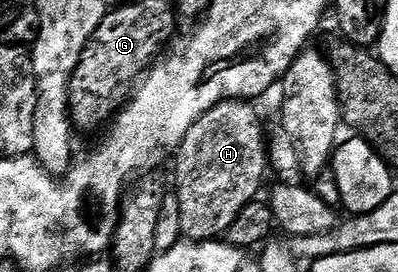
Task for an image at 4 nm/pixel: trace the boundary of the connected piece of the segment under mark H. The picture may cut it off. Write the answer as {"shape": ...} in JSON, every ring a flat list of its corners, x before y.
{"shape":[[225,99,203,113,203,116,194,123,185,133,183,144,179,147,175,163,174,194,180,203,180,229,182,238,187,241,202,241,205,239,218,240,226,236,230,227,231,215,240,214,245,205,256,202,259,186,263,183,263,174,269,166,269,135,263,132,263,123,255,112,256,104,245,99]]}

